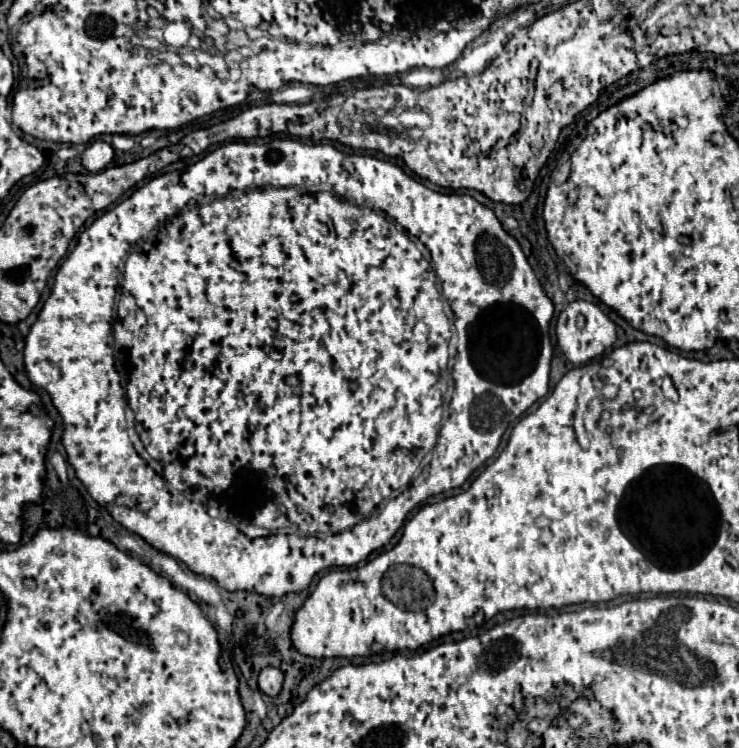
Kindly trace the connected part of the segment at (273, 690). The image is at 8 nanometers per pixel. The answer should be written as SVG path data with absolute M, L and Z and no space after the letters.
M263 668L259 674L259 690L271 698L275 698L281 692L283 686L283 672L279 668Z

